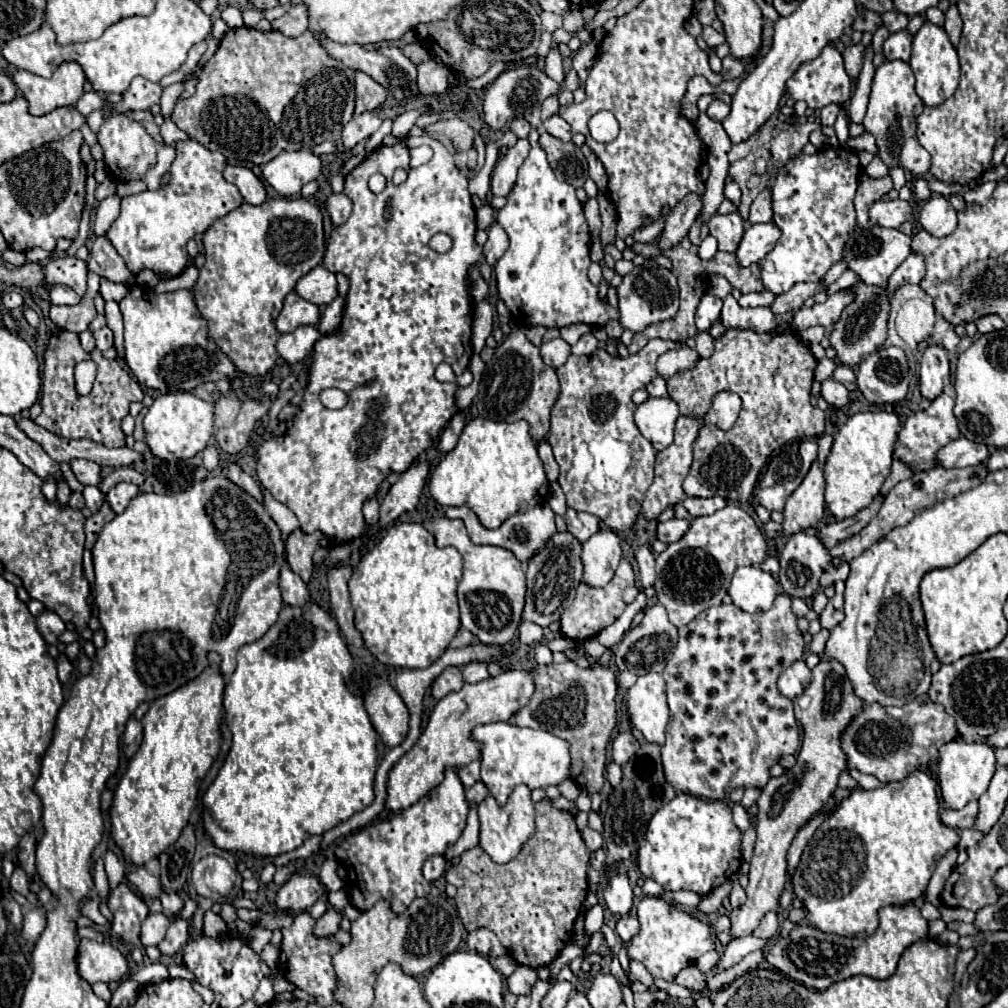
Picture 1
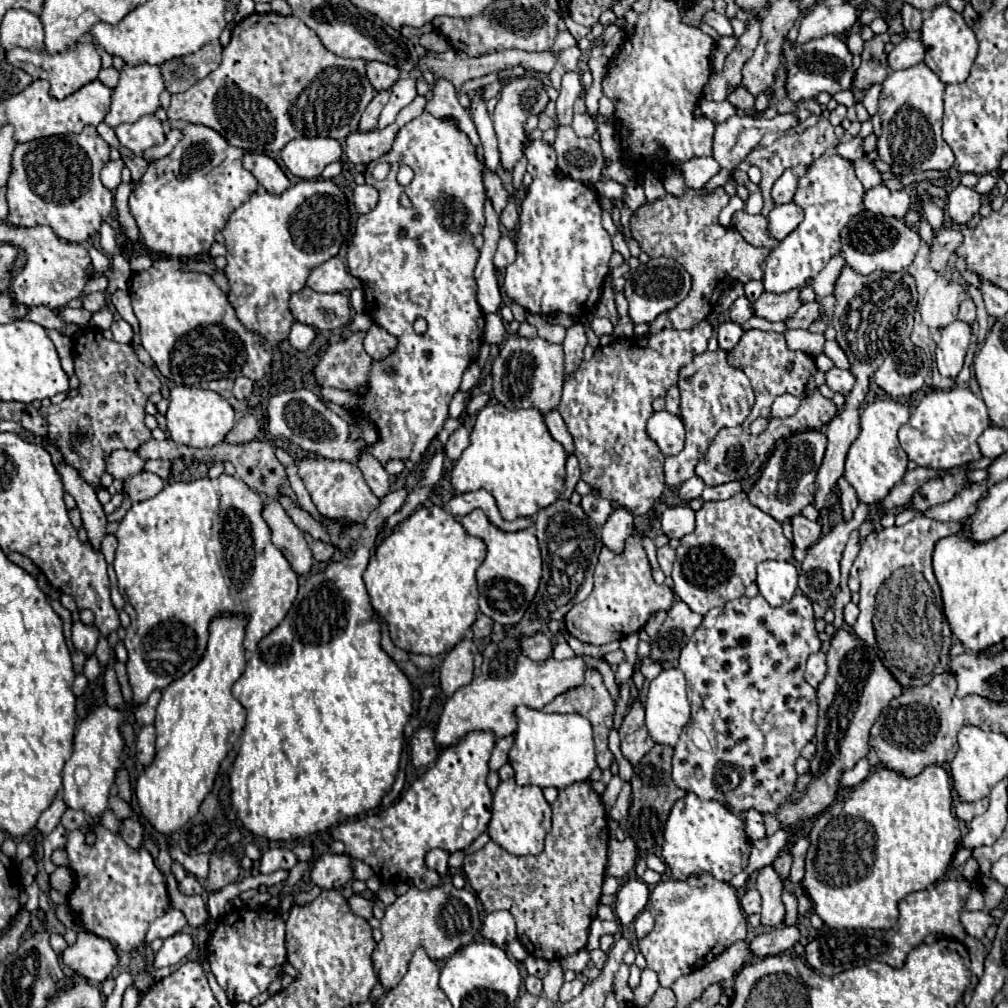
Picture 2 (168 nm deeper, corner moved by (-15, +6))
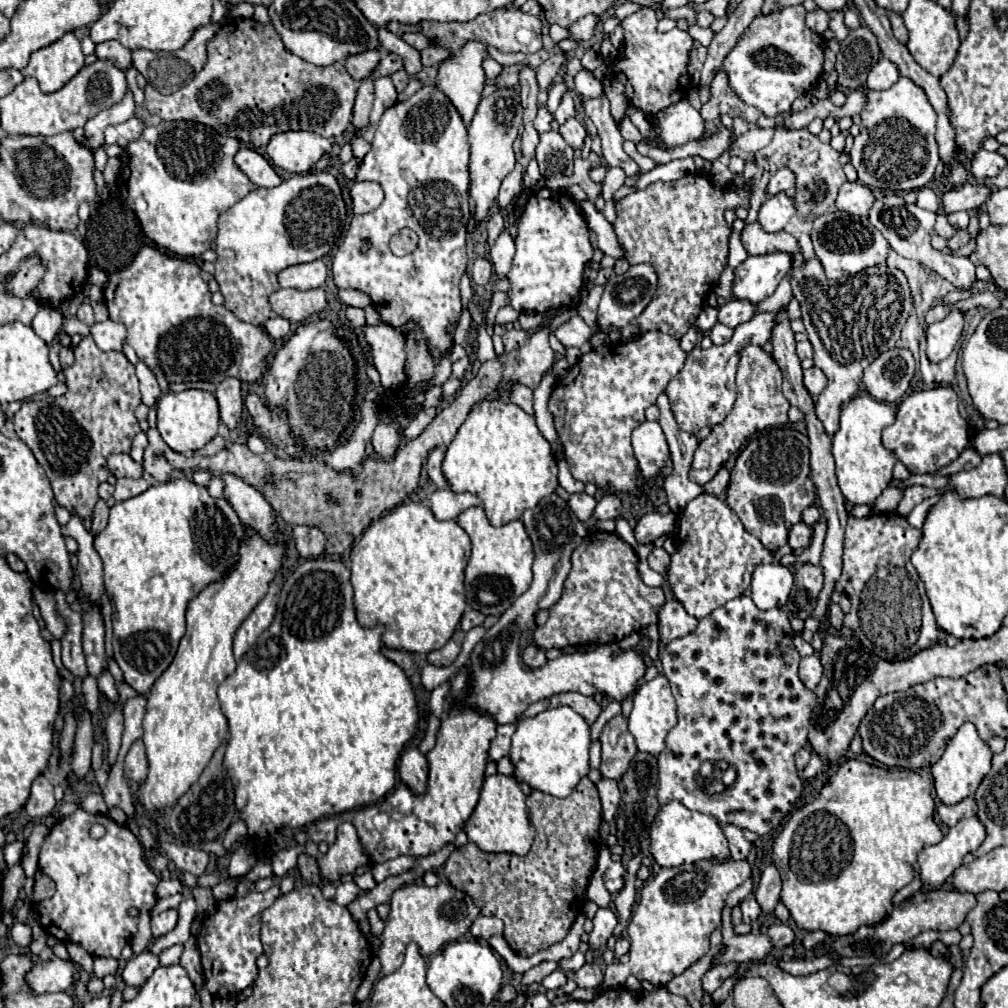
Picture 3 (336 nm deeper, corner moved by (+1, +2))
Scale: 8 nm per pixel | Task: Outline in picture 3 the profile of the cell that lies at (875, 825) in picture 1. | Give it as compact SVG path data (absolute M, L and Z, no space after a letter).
M846 760L842 762L836 772L826 780L826 784L822 786L820 794L800 806L798 810L794 810L788 818L788 822L782 826L782 830L778 832L778 836L774 838L774 846L772 846L772 862L776 864L780 878L782 878L782 894L780 900L782 904L790 910L792 920L796 922L796 926L800 930L812 932L812 930L824 930L830 936L848 936L854 934L860 926L872 926L882 922L890 912L892 912L892 896L904 888L906 884L910 884L914 880L914 862L916 862L916 854L920 852L920 848L928 846L928 844L936 844L942 840L942 830L938 828L938 824L934 822L934 798L930 794L932 790L932 780L922 776L920 772L914 770L904 770L904 768L886 768L886 766L874 766L862 760Z

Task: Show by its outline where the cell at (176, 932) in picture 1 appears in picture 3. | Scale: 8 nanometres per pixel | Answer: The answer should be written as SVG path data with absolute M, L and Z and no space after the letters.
M144 950L138 956L132 956L128 964L122 970L122 980L126 986L142 986L158 966L158 956L154 956L150 950Z

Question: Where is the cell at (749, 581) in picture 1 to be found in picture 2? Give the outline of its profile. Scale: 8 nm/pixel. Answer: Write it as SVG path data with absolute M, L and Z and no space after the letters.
M766 560L758 564L756 584L770 606L782 606L798 588L798 570L790 562Z

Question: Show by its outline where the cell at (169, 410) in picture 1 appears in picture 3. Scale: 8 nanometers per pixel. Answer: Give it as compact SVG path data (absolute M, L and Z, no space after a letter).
M184 390L184 392L168 392L158 398L158 430L164 442L180 452L190 454L194 450L204 448L218 432L220 414L218 414L218 400L214 394L204 390Z

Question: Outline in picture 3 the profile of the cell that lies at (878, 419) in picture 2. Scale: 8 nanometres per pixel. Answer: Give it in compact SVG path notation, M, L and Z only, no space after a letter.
M856 396L842 406L840 428L832 436L832 456L836 460L838 486L846 500L852 504L874 504L882 490L892 482L892 468L896 456L882 446L882 430L894 420L894 410L888 402L880 402L872 396Z

